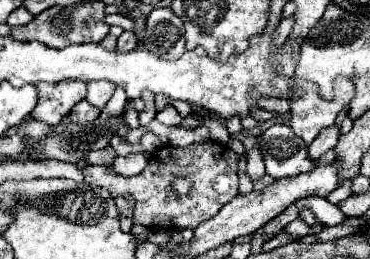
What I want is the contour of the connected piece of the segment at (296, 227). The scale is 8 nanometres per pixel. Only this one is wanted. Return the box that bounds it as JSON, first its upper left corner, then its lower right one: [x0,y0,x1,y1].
[282,219,322,237]

